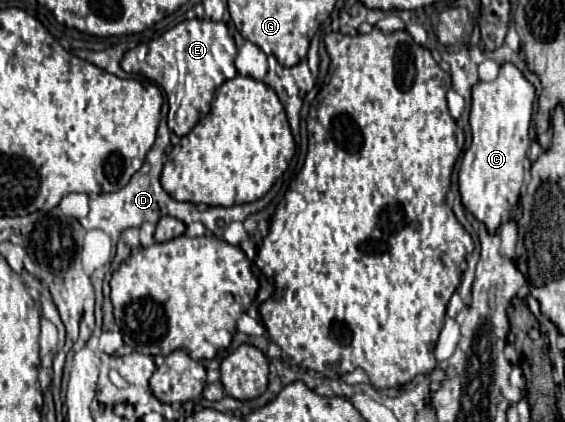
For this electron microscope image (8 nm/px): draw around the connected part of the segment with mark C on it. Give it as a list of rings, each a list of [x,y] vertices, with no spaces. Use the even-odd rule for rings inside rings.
[[[514,63],[500,65],[496,81],[484,83],[478,81],[472,87],[472,107],[470,107],[470,127],[472,127],[472,145],[464,153],[458,185],[464,207],[482,221],[490,233],[498,229],[502,221],[508,219],[514,211],[514,205],[520,195],[524,179],[524,159],[530,145],[528,129],[532,119],[534,103],[534,85],[522,75]]]

